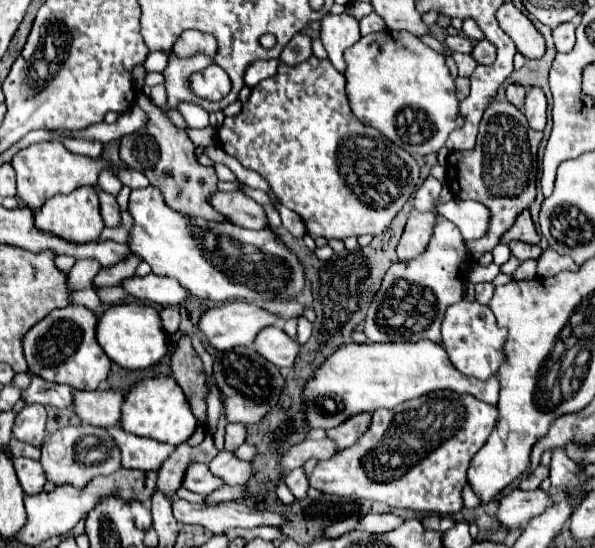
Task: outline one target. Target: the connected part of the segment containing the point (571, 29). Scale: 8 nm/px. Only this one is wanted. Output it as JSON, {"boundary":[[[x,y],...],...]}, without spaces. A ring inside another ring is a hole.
{"boundary":[[[561,23],[553,29],[553,41],[557,51],[569,53],[575,45],[575,25],[573,23]]]}

